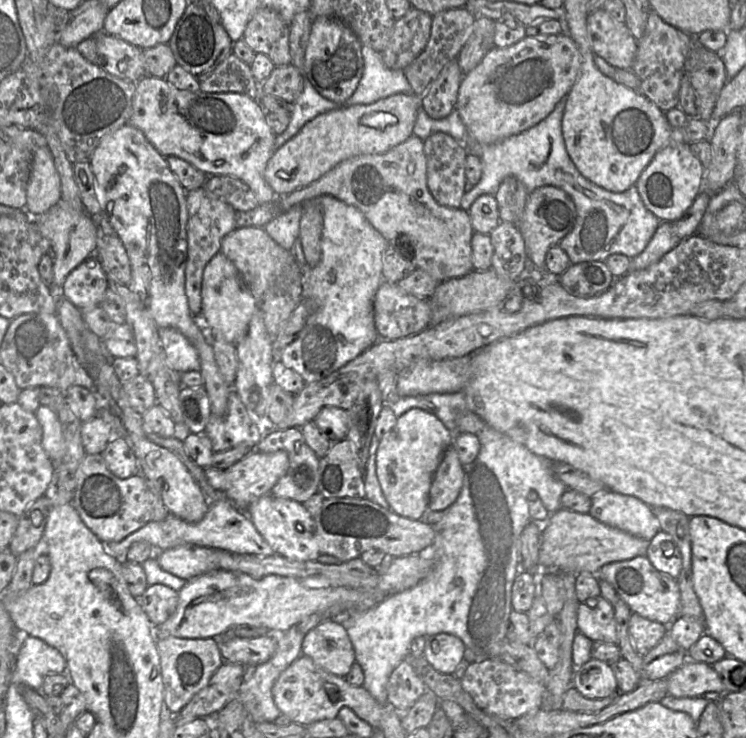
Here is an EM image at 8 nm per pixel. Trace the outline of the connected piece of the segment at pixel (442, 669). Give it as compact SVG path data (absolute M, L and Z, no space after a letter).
M448 633L427 637L424 657L442 674L455 674L464 661L465 645L460 638Z

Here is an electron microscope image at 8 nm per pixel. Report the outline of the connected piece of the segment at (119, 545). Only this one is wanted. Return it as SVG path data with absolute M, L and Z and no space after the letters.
M229 500L210 502L209 509L203 519L197 523L190 523L169 513L162 521L149 521L142 528L128 535L120 541L104 543L107 551L118 559L124 559L127 550L135 542L145 541L159 551L180 545L195 545L221 549L235 554L252 554L271 556L274 553L271 546L257 531L248 515L243 513Z

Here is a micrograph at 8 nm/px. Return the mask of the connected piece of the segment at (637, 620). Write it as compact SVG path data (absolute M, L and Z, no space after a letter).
M632 613L629 621L629 634L637 653L645 656L667 634L667 625Z

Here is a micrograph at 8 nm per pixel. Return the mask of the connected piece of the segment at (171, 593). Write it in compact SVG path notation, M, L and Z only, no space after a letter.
M162 584L148 585L146 591L136 597L136 601L152 625L157 627L175 613L178 605L178 592Z

